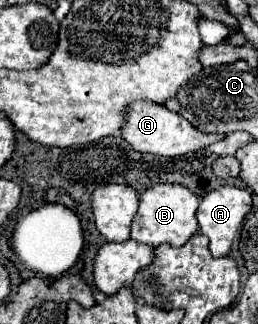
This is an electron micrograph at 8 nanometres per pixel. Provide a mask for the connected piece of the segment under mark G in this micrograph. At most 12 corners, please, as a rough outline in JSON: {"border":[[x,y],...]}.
{"border":[[152,101],[126,109],[122,139],[180,157],[220,141]]}

